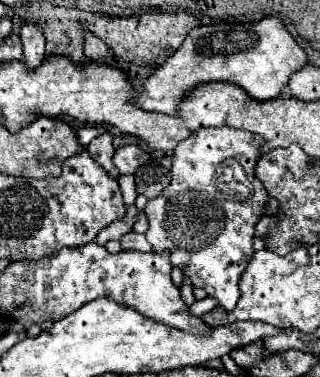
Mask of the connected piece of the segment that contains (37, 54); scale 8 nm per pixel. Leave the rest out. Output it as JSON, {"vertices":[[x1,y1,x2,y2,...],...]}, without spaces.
{"vertices":[[24,22,20,28,20,38,24,46,24,62,30,68,40,66,44,60,44,44,46,44,42,28,34,22]]}

